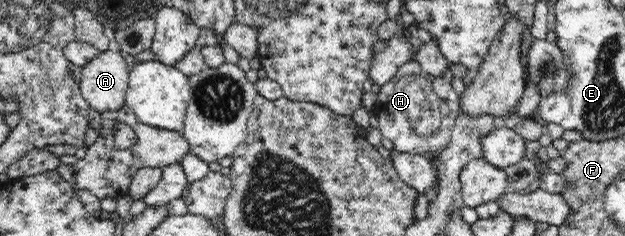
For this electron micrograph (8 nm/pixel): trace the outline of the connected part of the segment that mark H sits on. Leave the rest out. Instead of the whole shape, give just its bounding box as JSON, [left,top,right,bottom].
[373,60,461,156]

